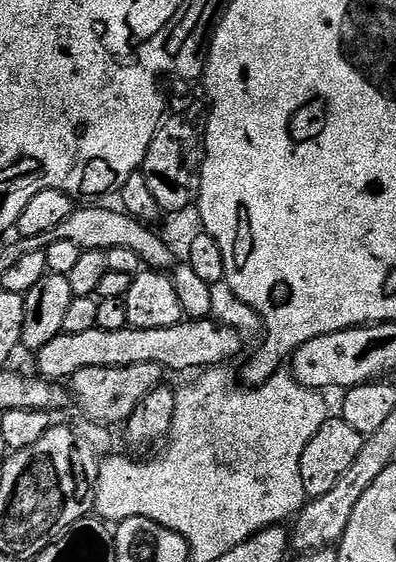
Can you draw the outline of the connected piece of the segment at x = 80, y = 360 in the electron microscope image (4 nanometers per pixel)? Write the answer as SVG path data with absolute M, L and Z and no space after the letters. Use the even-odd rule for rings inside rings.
M186 319L173 327L160 329L132 329L121 331L81 331L81 335L60 333L45 347L38 350L38 372L56 382L69 379L85 367L129 367L137 363L158 363L164 370L176 369L187 373L190 369L206 371L226 366L243 349L244 334L228 325L221 325L214 319L205 321L188 321ZM63 377L63 378L62 378Z

